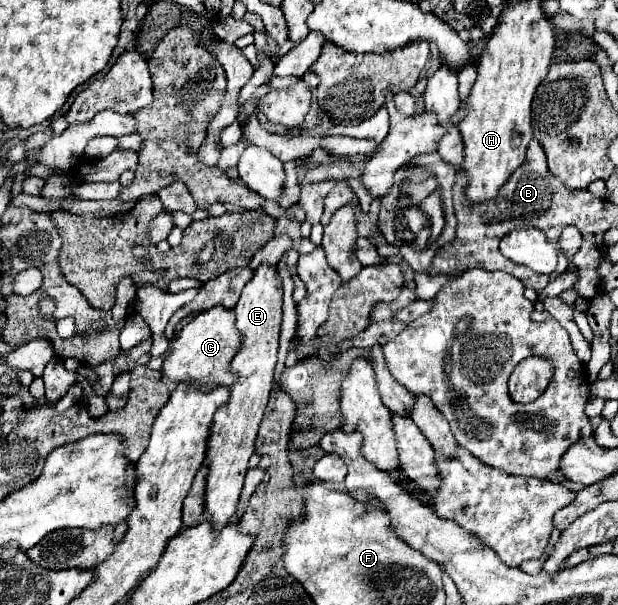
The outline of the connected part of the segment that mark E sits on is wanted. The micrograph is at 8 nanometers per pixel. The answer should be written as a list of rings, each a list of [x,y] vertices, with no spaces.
[[[261,264],[255,270],[255,276],[245,284],[235,312],[235,326],[243,336],[243,344],[235,358],[231,360],[231,372],[237,376],[231,386],[231,398],[227,404],[217,408],[213,416],[213,424],[209,428],[207,440],[207,482],[205,482],[205,516],[215,534],[219,534],[231,514],[235,512],[235,504],[239,500],[243,480],[247,474],[247,462],[253,454],[253,442],[257,436],[259,422],[263,418],[271,388],[273,388],[273,368],[277,362],[277,346],[279,346],[279,328],[281,328],[281,296],[283,286],[275,266]]]

